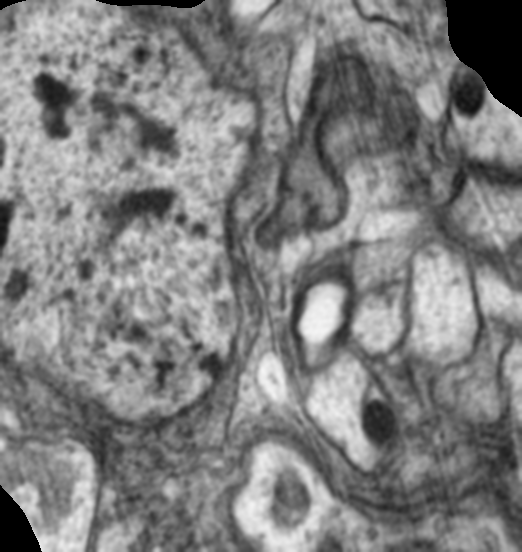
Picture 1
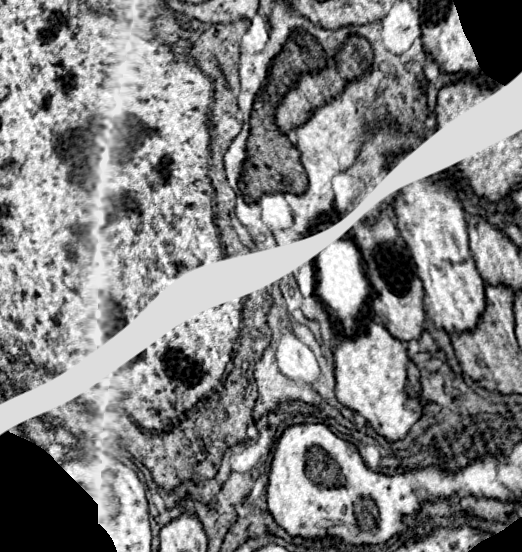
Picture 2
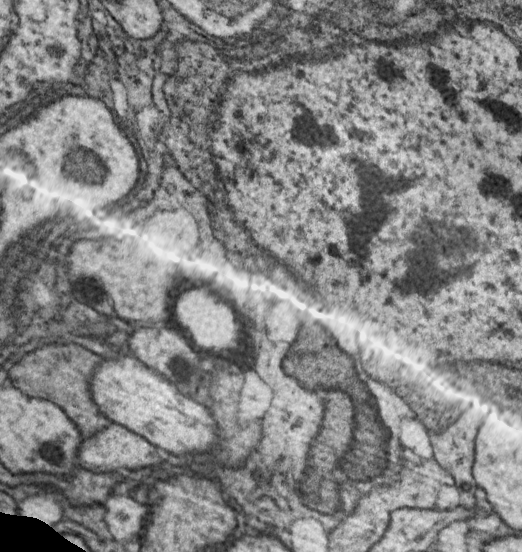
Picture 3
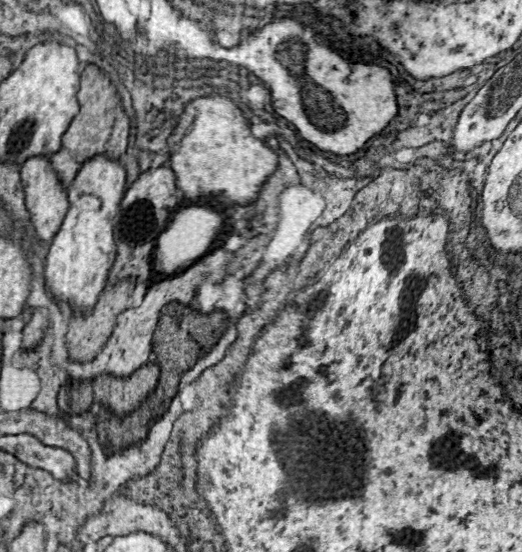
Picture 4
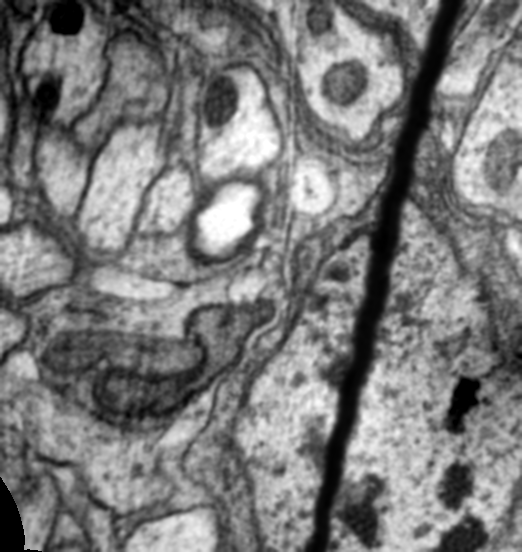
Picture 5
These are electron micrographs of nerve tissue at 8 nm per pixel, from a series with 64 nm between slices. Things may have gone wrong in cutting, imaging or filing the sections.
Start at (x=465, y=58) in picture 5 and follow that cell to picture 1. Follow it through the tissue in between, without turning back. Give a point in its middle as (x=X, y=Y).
(x=117, y=547)

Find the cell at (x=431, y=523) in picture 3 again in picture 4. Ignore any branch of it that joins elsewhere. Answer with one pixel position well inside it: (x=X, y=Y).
(x=36, y=455)

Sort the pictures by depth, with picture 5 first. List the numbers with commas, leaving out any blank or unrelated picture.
5, 1, 3, 2, 4

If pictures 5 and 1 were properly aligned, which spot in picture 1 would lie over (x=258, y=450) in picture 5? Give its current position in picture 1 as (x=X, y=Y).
(x=217, y=112)

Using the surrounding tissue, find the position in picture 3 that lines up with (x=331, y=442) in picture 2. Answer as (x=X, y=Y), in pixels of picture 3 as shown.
(x=103, y=198)

